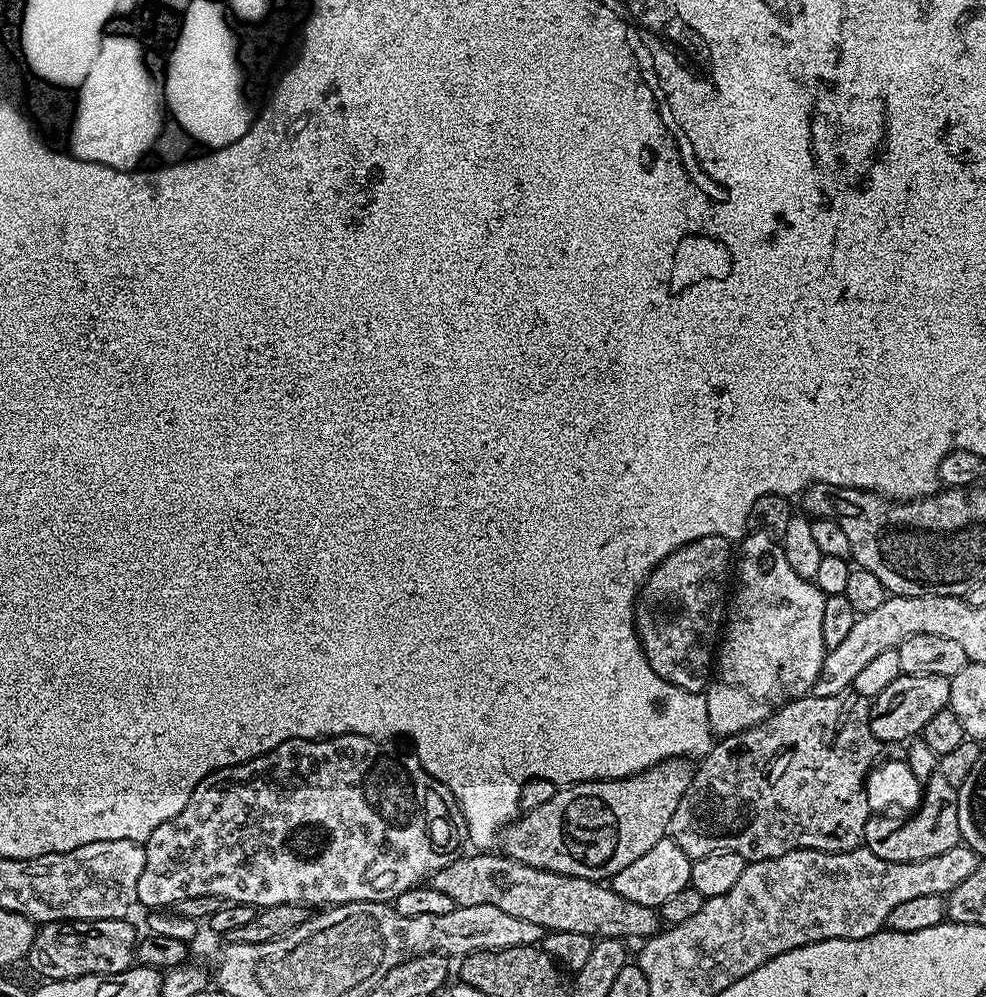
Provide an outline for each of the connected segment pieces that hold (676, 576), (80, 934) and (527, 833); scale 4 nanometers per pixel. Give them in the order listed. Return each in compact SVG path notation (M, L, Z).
M707 536L674 550L640 585L634 609L639 648L654 674L666 682L688 692L707 689L714 672L718 637L726 620L726 589L733 568L734 548L729 540Z
M129 919L60 921L41 925L26 957L26 964L45 981L84 976L112 976L133 965L138 933Z
M684 758L663 760L661 764L655 764L653 768L647 768L645 772L639 772L637 776L628 776L624 780L587 780L581 784L569 784L561 787L554 794L554 798L542 802L542 806L538 806L534 810L523 813L519 818L513 820L507 828L503 829L498 836L499 847L504 847L501 848L503 855L509 856L511 860L517 860L526 866L534 866L538 870L550 870L563 876L577 876L597 882L607 881L614 874L618 874L618 870L622 870L622 866L630 866L630 862L642 858L642 854L646 854L646 850L650 850L650 846L654 846L659 840L665 839L669 835L668 827L674 818L674 810L678 810L678 802L682 802L682 794L686 794L692 781L694 768L693 765L688 764L691 763Z

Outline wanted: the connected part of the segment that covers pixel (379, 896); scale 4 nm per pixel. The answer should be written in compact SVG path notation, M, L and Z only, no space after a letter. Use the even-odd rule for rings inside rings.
M358 734L326 736L323 740L287 740L274 746L272 752L256 756L244 764L220 768L217 772L202 778L202 782L198 782L195 791L190 794L190 802L186 802L179 814L162 822L162 826L158 826L158 830L151 832L148 839L143 841L144 865L136 886L136 904L148 908L147 910L164 910L169 906L175 906L182 898L213 896L221 902L248 904L257 910L281 906L282 903L307 905L309 909L316 910L321 906L349 904L359 900L395 901L398 894L402 894L407 888L415 888L425 878L431 877L433 872L444 868L454 859L453 853L460 844L460 836L462 840L462 828L458 823L456 800L447 786L435 780L419 766L407 768L406 765L399 764L394 757L387 756L380 748L383 747L377 741ZM306 754L312 754L312 758L308 758L312 760L312 778L308 778L310 772L306 772L306 768L302 766ZM351 864L353 874L361 876L364 880L369 879L368 884L372 888L352 888L351 882L348 881L348 867Z

